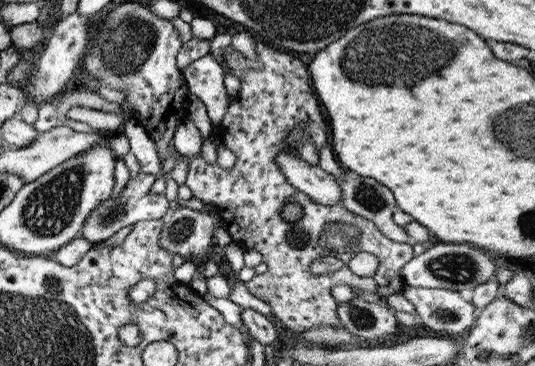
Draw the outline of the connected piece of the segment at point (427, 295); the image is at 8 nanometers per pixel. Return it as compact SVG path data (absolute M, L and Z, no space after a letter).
M405 285L402 295L414 306L415 316L419 323L442 336L461 338L473 326L475 307L461 299L458 292L436 288L417 288Z

